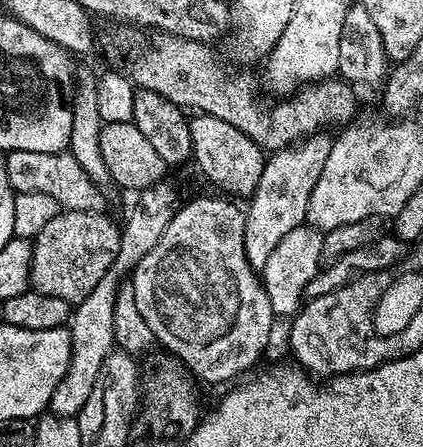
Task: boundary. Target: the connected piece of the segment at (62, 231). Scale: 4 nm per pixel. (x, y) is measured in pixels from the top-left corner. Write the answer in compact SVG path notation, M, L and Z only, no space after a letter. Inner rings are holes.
M63 209L33 237L31 256L31 287L51 297L62 298L69 304L85 300L86 295L112 268L117 257L120 237L117 224L103 211L70 211Z

